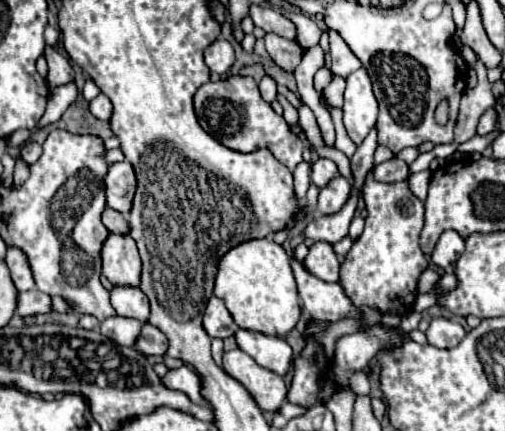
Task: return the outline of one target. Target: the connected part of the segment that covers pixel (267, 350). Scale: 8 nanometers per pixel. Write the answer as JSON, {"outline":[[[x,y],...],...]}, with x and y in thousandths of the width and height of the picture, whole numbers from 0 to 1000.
{"outline":[[[471,766],[463,780],[471,807],[495,821],[519,854],[531,854],[550,872],[562,872],[578,854],[578,807],[562,784],[495,766]]]}

